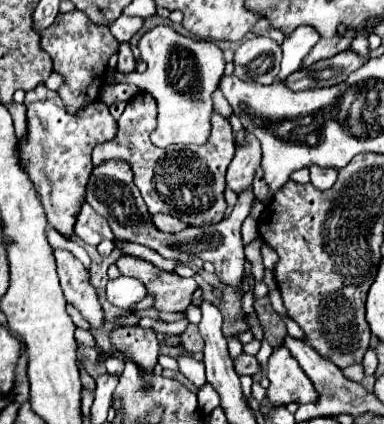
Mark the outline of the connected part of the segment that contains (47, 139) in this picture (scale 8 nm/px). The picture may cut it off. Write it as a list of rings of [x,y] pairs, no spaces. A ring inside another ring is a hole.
[[[44,84],[26,92],[26,116],[28,130],[26,138],[18,140],[18,156],[24,172],[32,180],[44,208],[48,222],[54,230],[58,230],[64,238],[70,238],[74,232],[76,216],[80,212],[80,204],[84,202],[84,192],[88,178],[92,174],[92,150],[96,144],[108,142],[116,136],[116,124],[110,116],[110,110],[104,102],[94,102],[86,106],[78,116],[70,116],[58,96],[58,92],[50,92]]]

